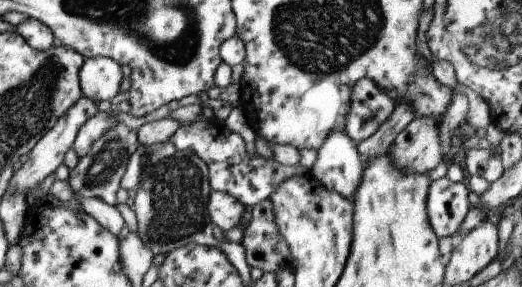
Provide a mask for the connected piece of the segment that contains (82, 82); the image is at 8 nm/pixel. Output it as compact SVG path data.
M85 58L77 75L81 96L92 102L110 100L120 90L122 68L110 58Z

